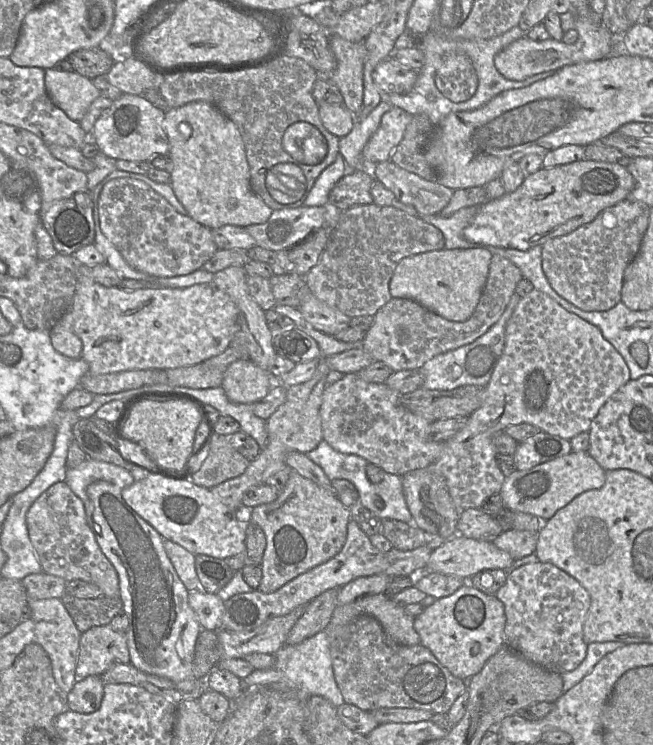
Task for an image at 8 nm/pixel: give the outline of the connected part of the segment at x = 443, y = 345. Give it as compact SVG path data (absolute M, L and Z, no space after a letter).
M492 255L487 280L475 311L463 322L450 321L407 298L392 297L374 315L374 321L362 341L362 348L375 361L384 362L393 372L421 369L433 357L470 344L484 335L501 317L523 278L510 260Z

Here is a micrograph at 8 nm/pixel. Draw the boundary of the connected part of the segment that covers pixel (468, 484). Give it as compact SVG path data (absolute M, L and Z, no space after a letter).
M534 288L530 293L520 299L506 325L504 350L493 371L491 379L485 388L484 399L481 406L467 418L467 423L456 435L445 441L444 450L440 457L426 468L441 475L445 479L449 494L455 506L460 511L470 508L480 508L488 497L500 492L506 479L506 476L502 473L497 464L498 453L493 444L493 438L496 435L505 433L504 431L510 426L528 423L540 428L542 432L547 434L571 440L576 435L590 430L592 420L596 417L600 408L611 395L630 380L630 371L623 357L616 351L612 344L603 337L597 326L590 324L577 315L567 311L550 296Z

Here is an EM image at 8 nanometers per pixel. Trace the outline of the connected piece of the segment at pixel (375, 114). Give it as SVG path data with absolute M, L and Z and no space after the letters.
M383 97L379 105L364 120L356 121L352 131L340 138L339 153L350 167L356 170L365 169L363 149L378 129L383 115L391 108L392 106Z

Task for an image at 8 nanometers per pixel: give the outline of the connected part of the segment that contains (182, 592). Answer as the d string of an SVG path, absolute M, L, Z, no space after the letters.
M91 458L67 469L65 477L82 500L88 525L118 574L122 610L128 618L130 663L145 673L173 681L192 679L195 645L202 627L189 605L190 592L167 556L163 537L122 497L122 490L134 481L127 469Z

